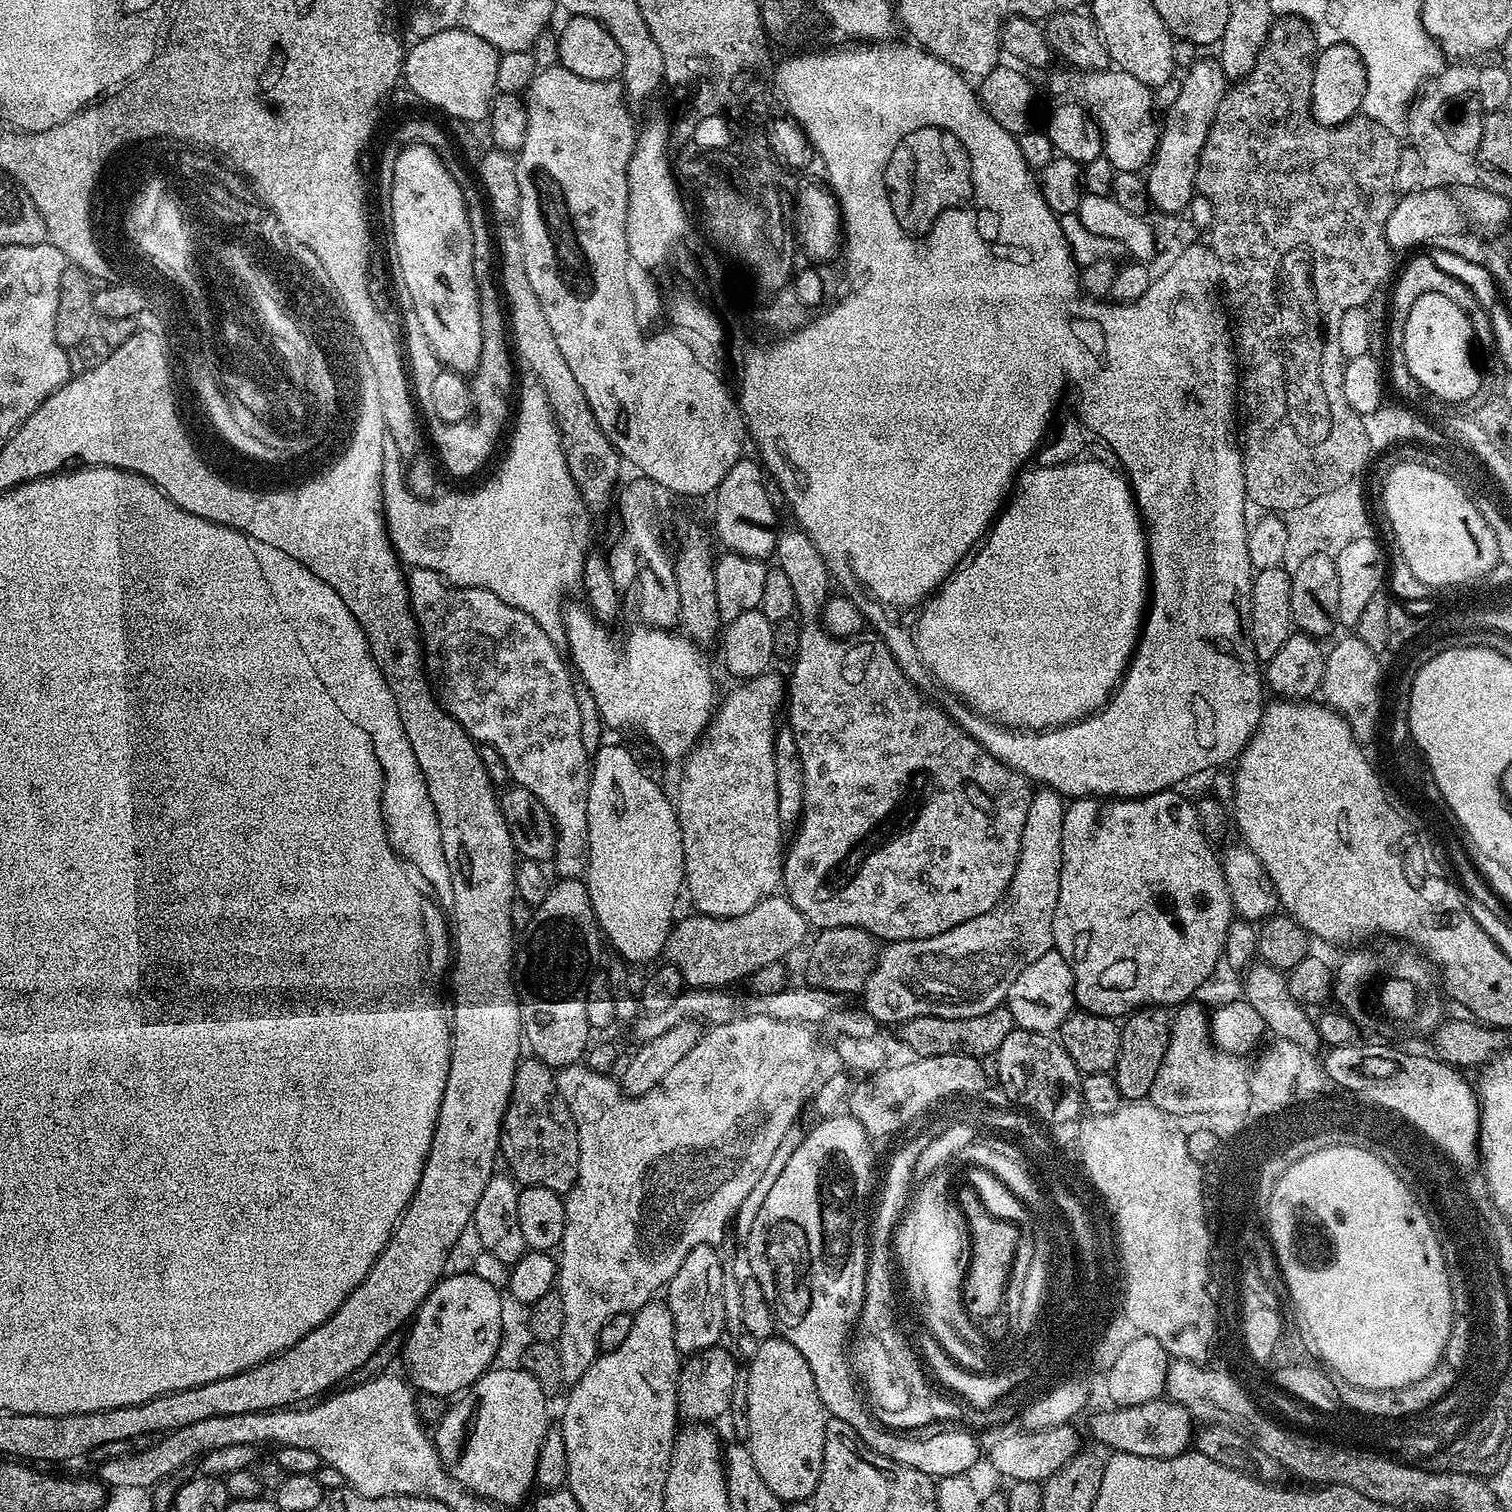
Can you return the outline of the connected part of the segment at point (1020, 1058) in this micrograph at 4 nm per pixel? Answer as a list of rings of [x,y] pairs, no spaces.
[[[1013,1027],[1010,1034],[1006,1034],[1005,1041],[994,1053],[994,1061],[998,1068],[998,1078],[1002,1088],[1001,1093],[1010,1102],[1018,1102],[1027,1109],[1036,1109],[1040,1114],[1044,1114],[1050,1120],[1070,1120],[1074,1122],[1083,1109],[1081,1098],[1082,1073],[1079,1068],[1074,1066],[1073,1059],[1070,1058],[1065,1048],[1061,1046],[1057,1037],[1049,1033],[1028,1031],[1025,1028]]]

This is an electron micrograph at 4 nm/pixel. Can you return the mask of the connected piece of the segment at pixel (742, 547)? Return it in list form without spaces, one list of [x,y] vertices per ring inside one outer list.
[[[741,458],[734,462],[734,466],[731,466],[730,472],[726,474],[721,484],[717,486],[714,499],[716,499],[716,532],[715,535],[718,537],[720,535],[720,540],[724,543],[723,547],[730,552],[737,552],[738,554],[742,554],[743,556],[750,556],[753,560],[764,560],[765,558],[771,557],[776,550],[776,538],[778,535],[777,529],[772,529],[772,523],[776,520],[776,508],[772,505],[772,496],[768,493],[768,488],[764,485],[764,480],[766,481],[766,473],[759,461],[759,459],[752,458],[752,460],[747,460],[747,458]]]

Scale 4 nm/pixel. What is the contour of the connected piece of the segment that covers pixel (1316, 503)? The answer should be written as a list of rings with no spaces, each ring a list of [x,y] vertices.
[[[1339,491],[1327,492],[1285,515],[1286,552],[1293,559],[1298,560],[1316,553],[1337,552],[1355,539],[1368,538],[1374,534],[1365,500],[1356,496],[1342,498],[1340,495],[1342,494]]]

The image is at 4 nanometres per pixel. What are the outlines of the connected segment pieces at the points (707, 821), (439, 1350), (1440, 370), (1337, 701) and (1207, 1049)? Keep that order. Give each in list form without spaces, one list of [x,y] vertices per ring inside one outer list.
[[[769,670],[764,672],[760,676],[756,676],[753,680],[745,680],[735,685],[737,688],[729,694],[728,697],[721,699],[718,704],[718,709],[713,715],[711,724],[704,729],[700,743],[688,753],[686,759],[683,761],[682,767],[684,767],[684,777],[680,780],[680,797],[675,797],[674,803],[676,806],[676,816],[680,820],[680,829],[682,830],[682,850],[684,851],[684,883],[686,885],[686,896],[692,899],[692,904],[697,913],[702,916],[713,916],[721,920],[722,918],[730,918],[731,916],[737,916],[738,914],[746,914],[746,910],[754,910],[754,906],[758,906],[758,902],[762,902],[768,896],[773,895],[781,887],[782,877],[784,874],[784,852],[782,851],[782,844],[780,848],[780,831],[782,831],[782,825],[778,818],[778,782],[774,778],[774,738],[776,737],[776,729],[778,727],[778,721],[776,721],[776,715],[781,715],[782,709],[786,704],[786,680],[785,677],[780,677],[776,670]]]
[[[468,1270],[457,1276],[445,1275],[432,1287],[410,1321],[408,1337],[405,1335],[402,1340],[402,1364],[404,1360],[413,1389],[452,1398],[493,1367],[492,1359],[504,1332],[504,1304],[500,1296],[501,1289],[482,1282]]]
[[[1428,293],[1418,298],[1410,307],[1405,326],[1405,360],[1411,374],[1425,387],[1436,400],[1449,400],[1453,406],[1460,406],[1481,391],[1480,372],[1476,369],[1476,360],[1472,357],[1474,337],[1468,316],[1458,306],[1450,302],[1443,293]]]
[[[1348,634],[1331,649],[1327,649],[1324,657],[1324,681],[1320,684],[1323,703],[1328,707],[1343,708],[1351,718],[1355,732],[1360,736],[1368,736],[1372,732],[1373,717],[1377,708],[1377,668],[1373,659],[1375,654],[1355,634]]]
[[[1185,1002],[1175,1009],[1172,1016],[1170,1042],[1166,1046],[1166,1058],[1162,1058],[1162,1066],[1158,1066],[1158,1074],[1154,1078],[1154,1086],[1150,1086],[1147,1099],[1158,1110],[1170,1114],[1174,1118],[1180,1116],[1198,1116],[1205,1118],[1208,1114],[1219,1113],[1220,1108],[1240,1108],[1244,1104],[1244,1079],[1237,1063],[1228,1060],[1228,1055],[1212,1041],[1209,1033],[1209,1013],[1197,1002]]]

